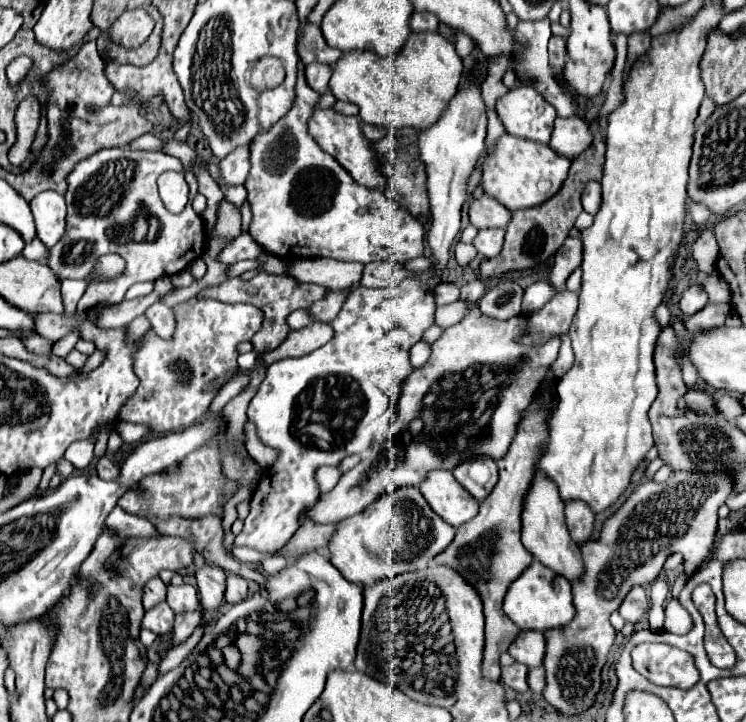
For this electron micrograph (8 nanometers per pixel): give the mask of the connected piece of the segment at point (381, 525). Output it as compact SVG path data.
M400 487L380 495L364 511L338 521L336 531L328 541L328 553L330 563L346 579L370 587L382 577L424 569L428 559L444 551L454 535L456 529L430 509L418 487Z

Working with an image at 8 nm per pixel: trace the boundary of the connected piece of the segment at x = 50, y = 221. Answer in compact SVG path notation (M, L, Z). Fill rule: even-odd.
M44 191L30 201L30 209L36 223L36 235L46 245L52 247L66 227L66 203L56 191Z

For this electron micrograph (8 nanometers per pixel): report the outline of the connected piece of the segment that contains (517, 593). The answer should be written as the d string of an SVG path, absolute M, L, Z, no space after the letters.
M532 561L526 571L514 583L510 585L510 591L504 599L504 611L510 615L510 619L516 623L518 629L536 629L546 631L552 627L564 627L574 617L574 605L572 605L572 587L566 577L554 573L550 567L542 565L540 561Z

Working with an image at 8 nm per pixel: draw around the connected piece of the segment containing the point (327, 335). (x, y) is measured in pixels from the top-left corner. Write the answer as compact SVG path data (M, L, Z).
M312 323L298 331L290 331L286 341L280 347L276 347L274 351L268 351L264 355L264 359L270 365L270 363L286 359L286 357L302 357L302 355L322 347L324 343L328 343L332 339L332 335L334 335L334 331L330 325Z

